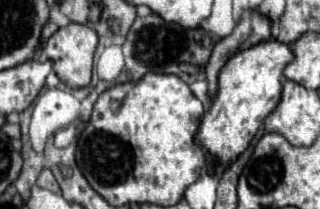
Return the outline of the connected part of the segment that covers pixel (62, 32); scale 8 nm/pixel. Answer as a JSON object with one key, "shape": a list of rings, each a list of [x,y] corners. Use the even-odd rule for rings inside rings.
{"shape":[[[69,23],[49,37],[45,49],[39,51],[39,61],[53,61],[57,77],[71,89],[87,87],[97,41],[95,29],[81,23]]]}

